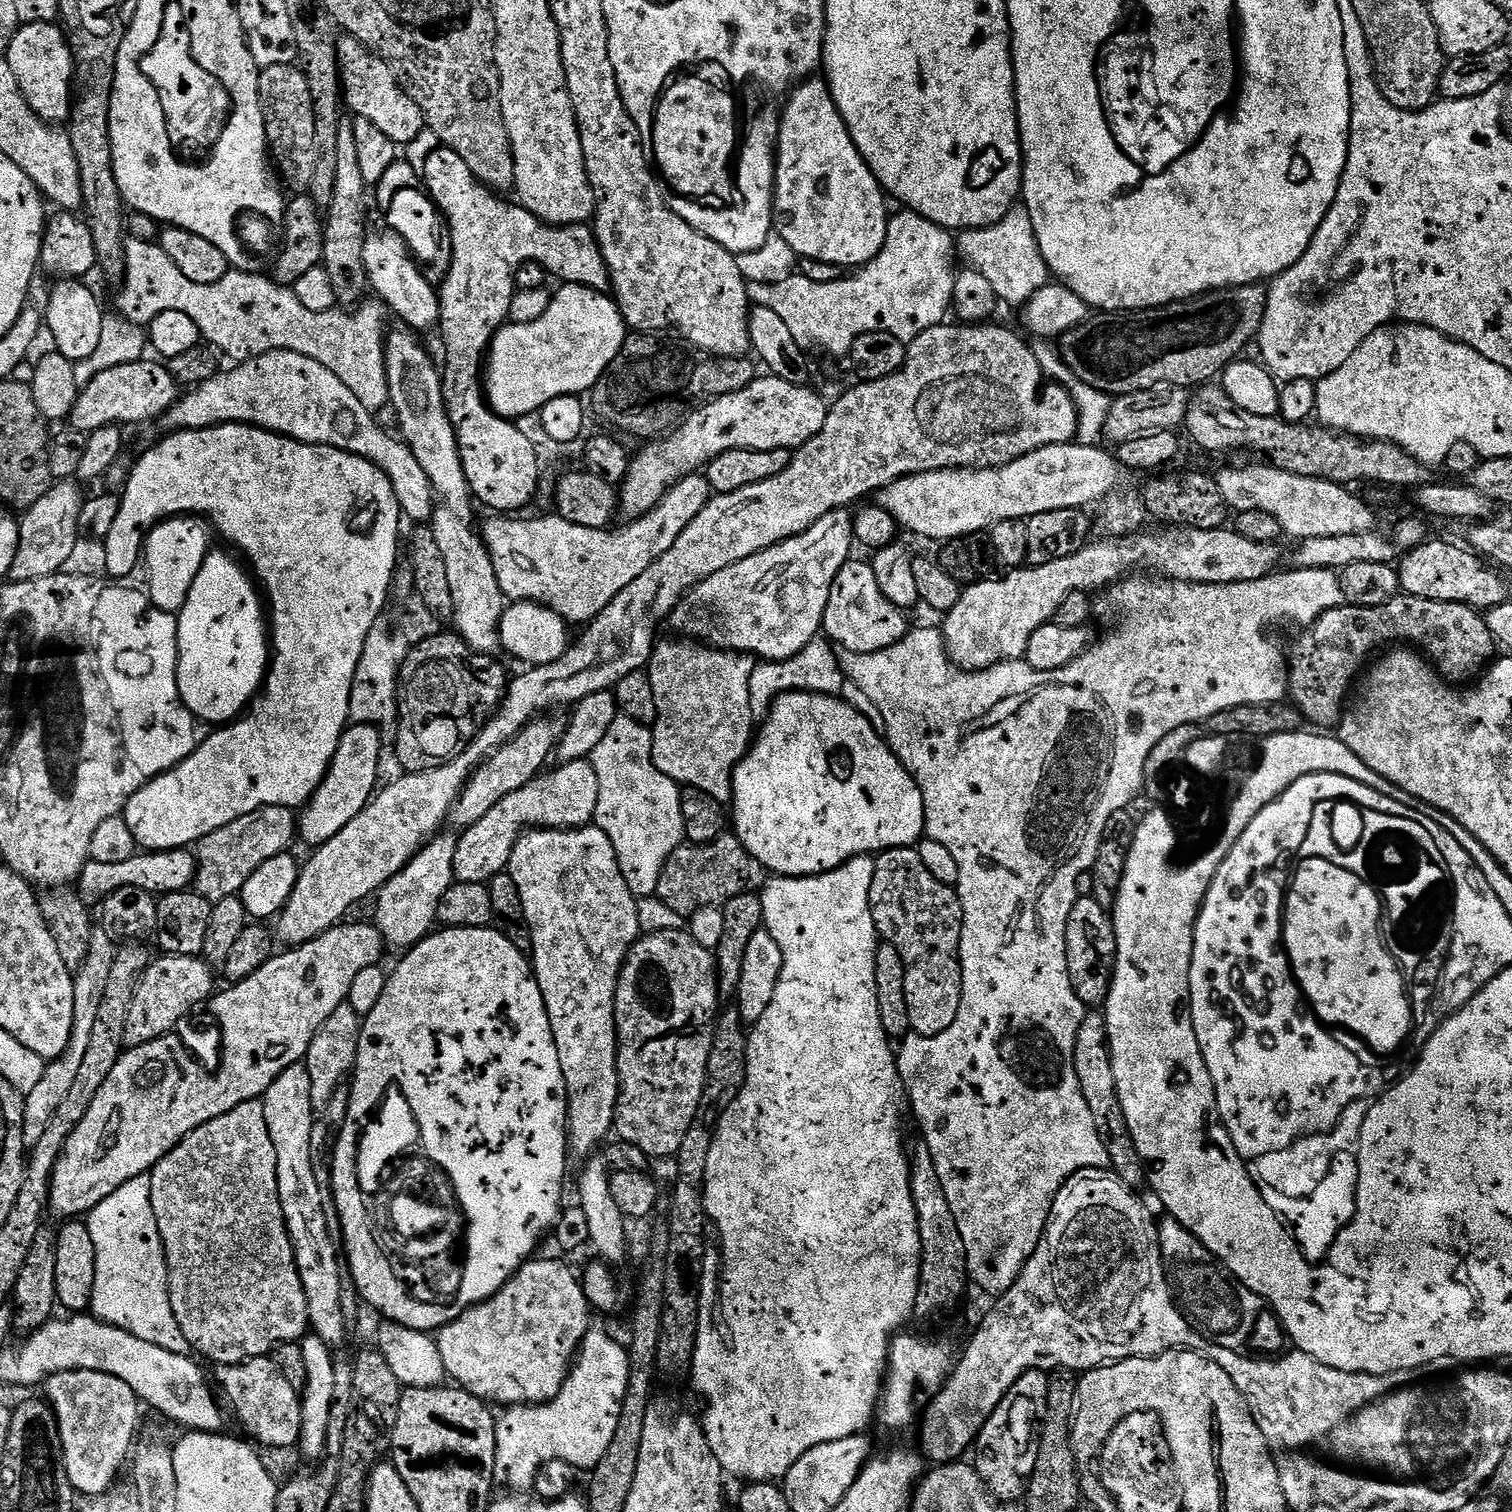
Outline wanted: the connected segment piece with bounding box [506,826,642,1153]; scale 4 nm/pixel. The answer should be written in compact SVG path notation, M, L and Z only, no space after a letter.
M595 826L525 831L516 837L506 871L514 878L514 886L518 886L523 923L532 927L530 963L538 990L542 990L564 1086L568 1089L568 1147L573 1153L588 1152L614 1128L616 1099L620 1096L620 1075L616 1069L616 977L622 949L642 932L636 913L638 900L628 888L626 878L622 878L610 838Z

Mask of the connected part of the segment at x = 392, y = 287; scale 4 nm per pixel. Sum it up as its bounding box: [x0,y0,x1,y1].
[362,234,440,333]

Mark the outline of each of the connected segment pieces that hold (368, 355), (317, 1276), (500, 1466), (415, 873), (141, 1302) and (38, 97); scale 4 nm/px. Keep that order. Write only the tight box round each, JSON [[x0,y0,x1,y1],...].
[[116,238,388,410],[262,1063,346,1346],[496,1326,614,1490],[374,834,457,950],[87,1175,189,1354],[4,23,72,123]]

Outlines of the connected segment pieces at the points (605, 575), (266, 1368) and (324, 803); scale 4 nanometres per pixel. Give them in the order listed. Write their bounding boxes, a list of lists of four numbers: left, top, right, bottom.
[[482,502,676,626],[214,1356,302,1448],[297,723,384,848]]

